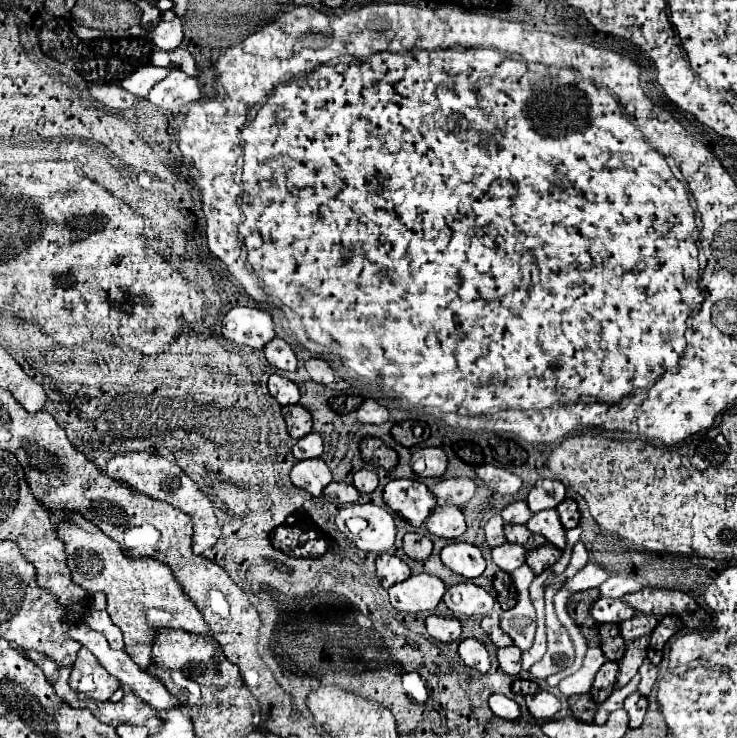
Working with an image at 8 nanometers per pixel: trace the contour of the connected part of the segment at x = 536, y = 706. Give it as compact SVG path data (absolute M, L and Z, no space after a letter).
M539 691L535 695L527 695L525 703L527 703L529 713L535 719L551 719L561 709L559 699L549 691Z

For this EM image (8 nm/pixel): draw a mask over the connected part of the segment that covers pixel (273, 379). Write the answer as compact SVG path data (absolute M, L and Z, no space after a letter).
M275 373L269 377L269 393L279 401L279 405L299 403L299 387L283 375Z

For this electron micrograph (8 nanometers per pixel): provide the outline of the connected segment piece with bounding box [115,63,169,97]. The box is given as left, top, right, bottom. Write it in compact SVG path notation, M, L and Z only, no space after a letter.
M151 63L139 65L131 75L117 79L115 83L123 89L127 89L129 93L135 93L135 97L147 97L149 89L159 83L163 77L169 75L169 69L163 67L153 67Z

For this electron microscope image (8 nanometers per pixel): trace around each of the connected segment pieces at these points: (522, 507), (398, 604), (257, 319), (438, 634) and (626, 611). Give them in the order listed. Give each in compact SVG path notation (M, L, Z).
M515 501L511 505L507 505L503 511L501 511L501 517L505 523L519 523L519 525L525 525L529 521L533 513L529 511L527 503L525 501Z
M411 575L389 589L389 599L395 609L417 613L435 609L443 593L445 585L441 579L433 575Z
M241 305L233 307L225 315L221 333L225 339L249 345L253 349L263 349L263 345L275 337L271 315L261 309Z
M429 615L427 621L427 631L433 639L441 641L441 643L451 643L457 641L461 635L461 623L457 619L451 617L439 617L439 615Z
M597 599L591 607L591 615L597 623L621 623L635 615L635 611L621 599Z

